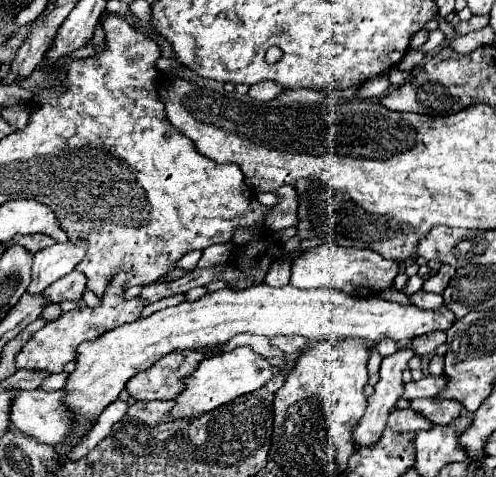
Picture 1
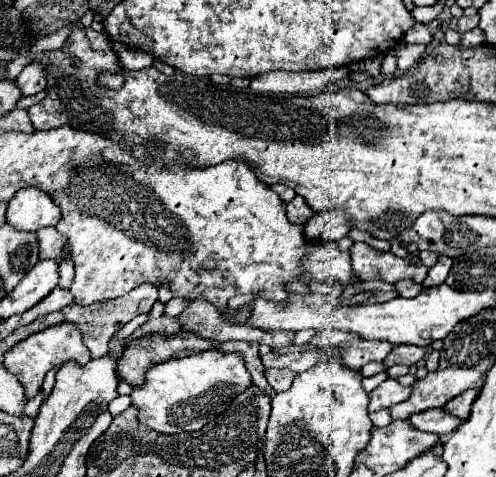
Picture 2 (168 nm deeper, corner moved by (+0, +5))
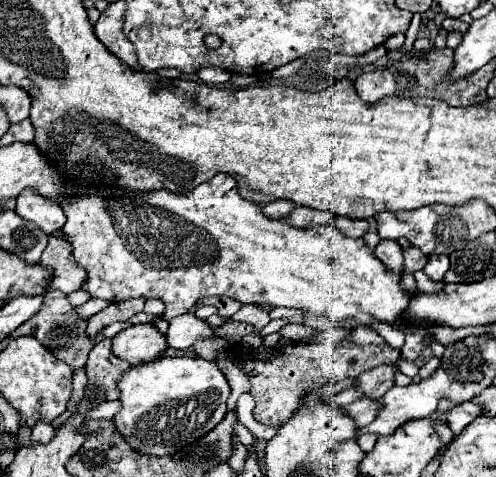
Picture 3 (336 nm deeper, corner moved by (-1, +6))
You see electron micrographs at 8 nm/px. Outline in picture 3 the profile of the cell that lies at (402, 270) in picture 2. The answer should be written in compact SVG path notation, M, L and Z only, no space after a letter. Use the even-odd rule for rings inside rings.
M417 271L415 279L417 279L417 289L421 293L439 293L439 289L443 289L445 285L445 281L431 281L423 271Z

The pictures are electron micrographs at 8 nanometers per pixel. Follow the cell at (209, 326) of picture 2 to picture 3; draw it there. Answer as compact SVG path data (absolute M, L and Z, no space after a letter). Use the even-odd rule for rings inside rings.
M185 313L169 321L169 331L165 337L169 349L187 349L197 339L213 337L213 327L209 327L205 321L197 319L195 315Z

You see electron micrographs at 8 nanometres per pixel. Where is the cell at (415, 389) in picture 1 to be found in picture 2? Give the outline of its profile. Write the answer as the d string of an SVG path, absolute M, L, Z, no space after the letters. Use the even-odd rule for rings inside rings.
M388 378L376 390L370 392L370 412L390 408L398 402L404 402L410 396L412 386L402 386L398 380Z

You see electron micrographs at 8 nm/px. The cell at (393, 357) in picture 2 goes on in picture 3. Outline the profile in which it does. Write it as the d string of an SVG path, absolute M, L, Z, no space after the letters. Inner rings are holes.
M379 365L367 373L361 373L357 377L355 389L359 389L363 395L361 397L381 397L393 387L393 375L395 375L395 365Z

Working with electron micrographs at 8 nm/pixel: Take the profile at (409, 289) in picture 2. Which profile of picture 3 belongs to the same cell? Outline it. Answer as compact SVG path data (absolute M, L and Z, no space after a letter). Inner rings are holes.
M381 239L379 245L375 247L375 255L383 261L383 265L389 271L395 271L395 273L401 273L403 271L403 249L399 247L397 241Z

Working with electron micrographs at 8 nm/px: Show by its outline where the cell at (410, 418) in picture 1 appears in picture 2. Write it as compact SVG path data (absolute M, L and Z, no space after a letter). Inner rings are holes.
M438 408L424 410L422 414L412 414L408 420L416 430L432 432L432 434L438 434L438 436L450 434L452 430L456 430L464 422L464 420L460 420L460 418L452 416L452 414L446 414L446 412L438 410Z

